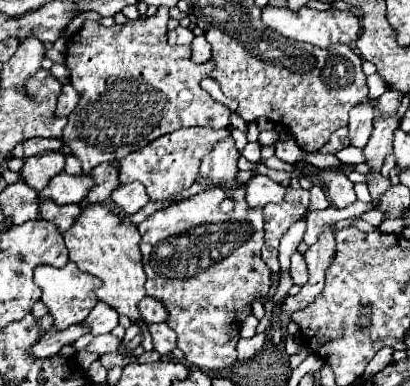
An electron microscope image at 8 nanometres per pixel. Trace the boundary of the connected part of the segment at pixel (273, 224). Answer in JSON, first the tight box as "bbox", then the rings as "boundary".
{"bbox":[263,188,309,274],"boundary":[[[287,188],[287,196],[281,204],[265,206],[263,214],[263,228],[265,228],[265,244],[263,244],[263,262],[269,266],[273,274],[279,272],[279,260],[277,260],[277,248],[281,236],[287,232],[287,228],[305,216],[309,206],[309,192],[299,188]]]}

